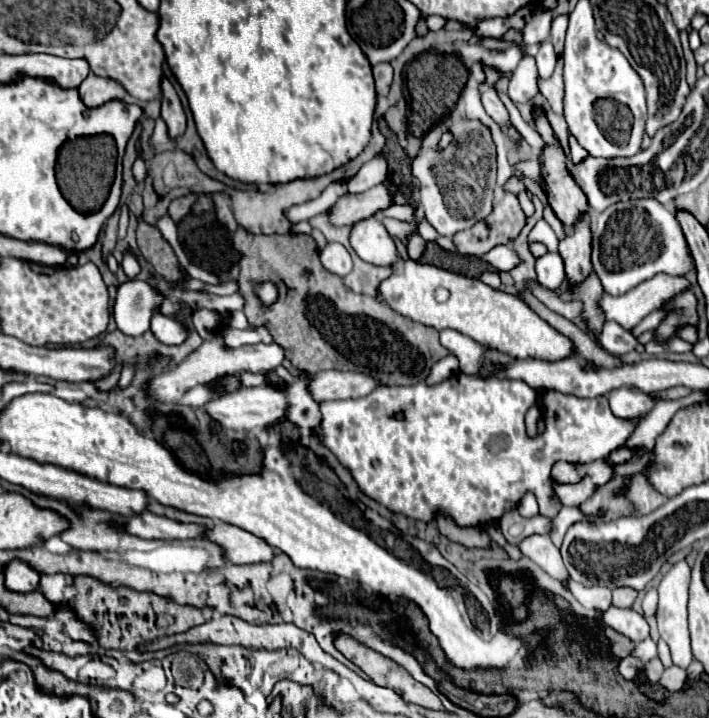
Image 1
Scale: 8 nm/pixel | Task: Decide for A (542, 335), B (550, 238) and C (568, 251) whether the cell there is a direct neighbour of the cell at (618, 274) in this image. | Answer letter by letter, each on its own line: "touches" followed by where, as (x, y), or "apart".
A: apart
B: apart
C: touches (591, 261)

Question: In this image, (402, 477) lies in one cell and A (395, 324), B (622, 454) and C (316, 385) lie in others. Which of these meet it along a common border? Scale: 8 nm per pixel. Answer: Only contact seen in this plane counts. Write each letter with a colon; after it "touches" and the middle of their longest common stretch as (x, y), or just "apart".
A: touches (401, 385)
B: touches (614, 450)
C: touches (350, 397)

